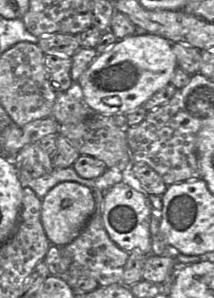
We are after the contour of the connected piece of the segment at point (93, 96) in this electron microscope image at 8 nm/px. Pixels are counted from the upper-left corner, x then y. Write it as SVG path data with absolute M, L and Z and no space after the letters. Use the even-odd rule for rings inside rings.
M151 33L134 34L118 40L113 47L99 54L81 75L78 82L84 102L93 110L114 116L127 114L144 105L155 93L171 83L178 67L173 43ZM119 97L119 106L110 106L106 100Z

